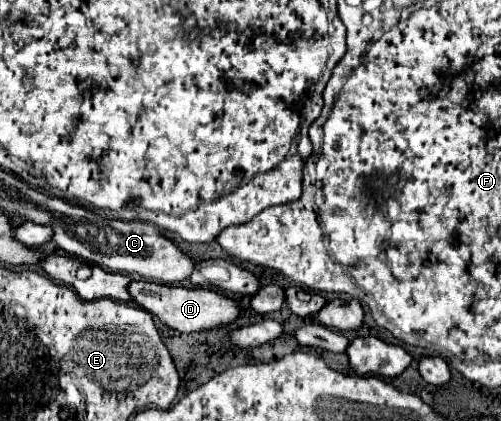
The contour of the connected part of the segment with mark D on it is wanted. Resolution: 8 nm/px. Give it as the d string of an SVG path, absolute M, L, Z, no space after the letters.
M131 281L129 283L129 295L135 303L139 303L147 313L159 317L165 325L171 329L177 329L181 333L191 333L191 331L205 331L217 325L231 323L239 309L235 301L217 295L211 289L187 289L187 287L173 287L173 285L159 285L151 281Z

